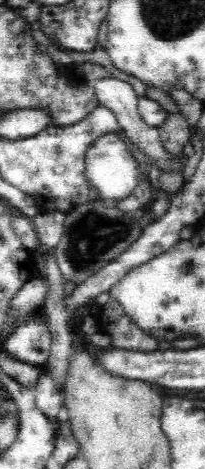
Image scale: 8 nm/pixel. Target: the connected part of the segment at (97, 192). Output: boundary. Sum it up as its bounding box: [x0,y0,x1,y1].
[84,133,143,202]

